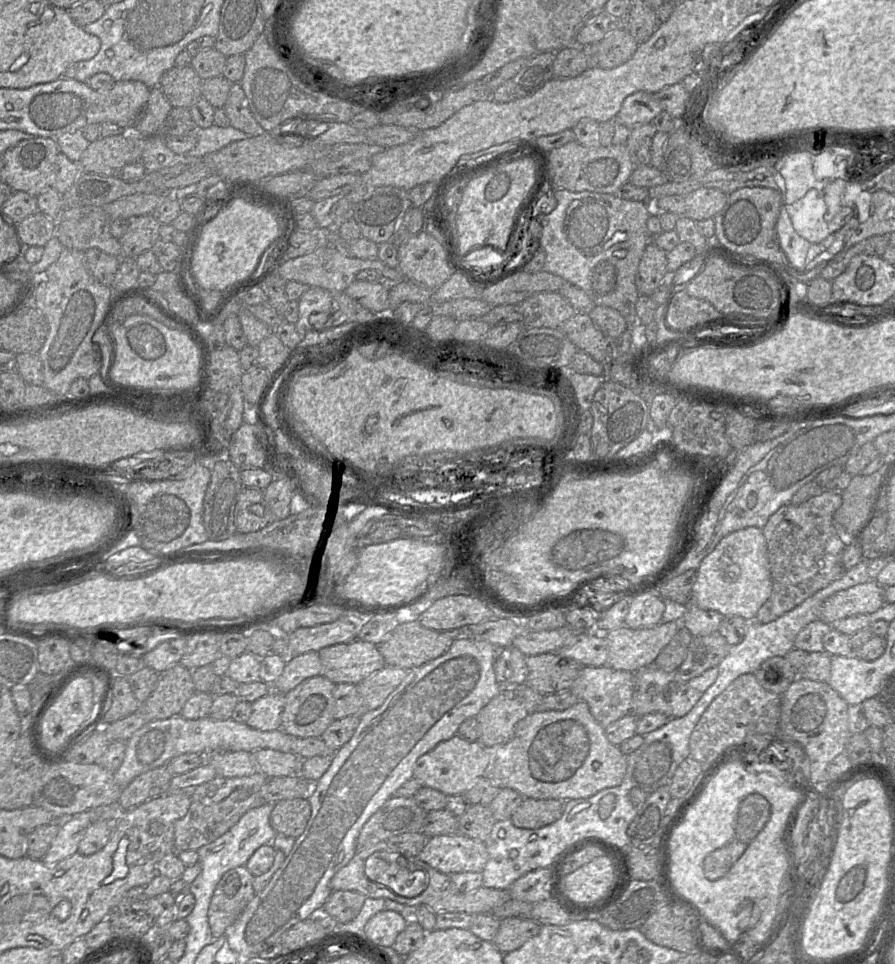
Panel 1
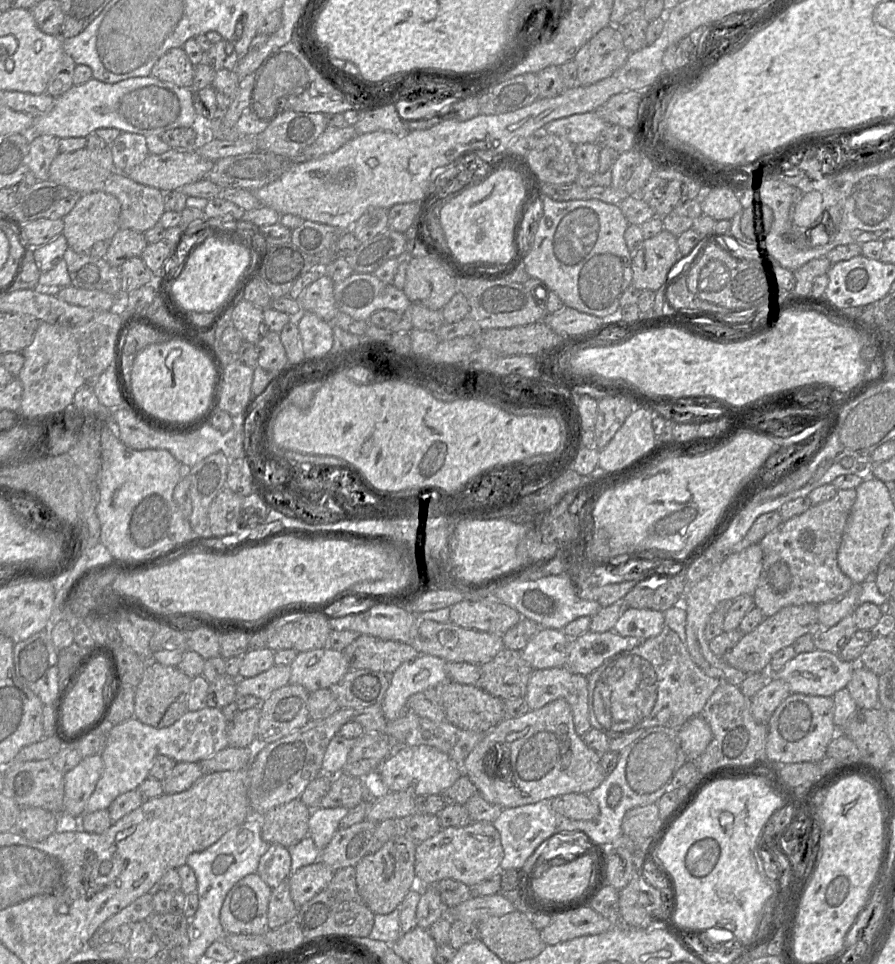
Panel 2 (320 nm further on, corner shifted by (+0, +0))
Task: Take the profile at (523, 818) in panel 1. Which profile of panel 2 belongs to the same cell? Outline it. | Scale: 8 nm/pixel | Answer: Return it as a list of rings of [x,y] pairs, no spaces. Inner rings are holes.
[[[569,793],[550,800],[551,808],[560,815],[574,820],[593,820],[599,807],[587,794]]]

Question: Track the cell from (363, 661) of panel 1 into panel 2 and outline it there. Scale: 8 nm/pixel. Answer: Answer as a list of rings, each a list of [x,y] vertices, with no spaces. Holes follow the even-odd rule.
[[[328,647],[298,653],[291,663],[289,684],[298,684],[310,693],[329,688],[349,671],[343,651]]]

